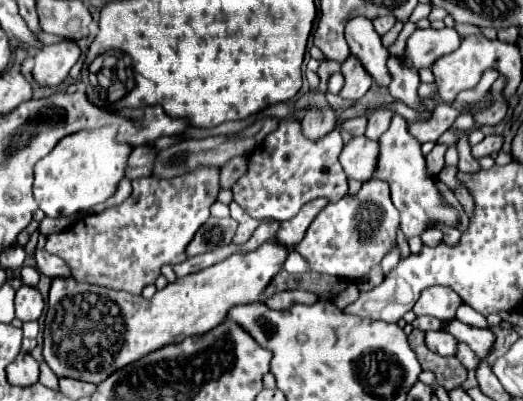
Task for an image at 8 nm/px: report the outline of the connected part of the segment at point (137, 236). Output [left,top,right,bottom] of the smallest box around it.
[45,167,219,295]

